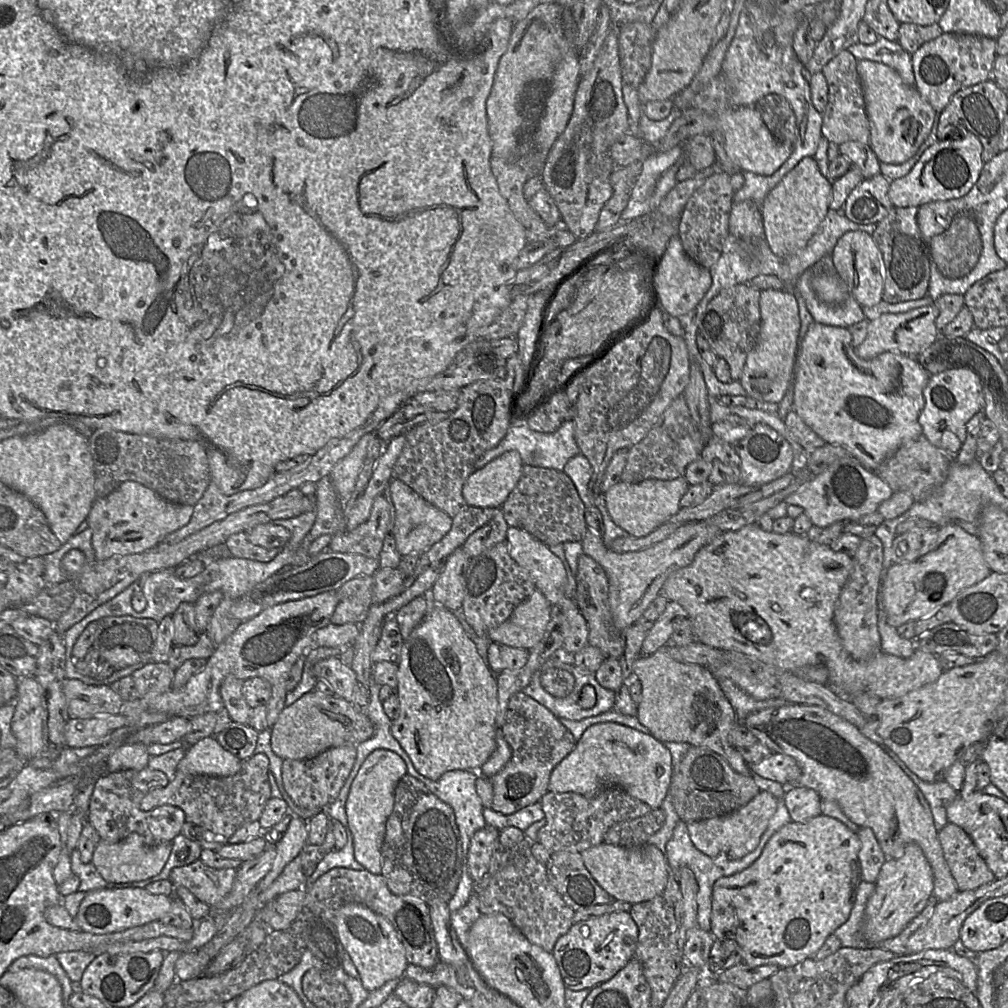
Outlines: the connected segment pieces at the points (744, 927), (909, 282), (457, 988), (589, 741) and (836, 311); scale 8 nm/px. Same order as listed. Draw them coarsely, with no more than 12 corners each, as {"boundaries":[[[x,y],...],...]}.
{"boundaries":[[[786,823],[714,883],[748,965],[811,957],[849,918],[860,840]],[[918,207],[892,208],[871,234],[884,265],[882,301],[927,295]],[[441,961],[433,969],[408,964],[404,977],[434,989],[445,986],[468,1002],[474,988],[461,985]],[[615,722],[588,727],[548,791],[620,788],[661,807],[666,745]],[[814,266],[799,277],[794,293],[815,323],[848,328],[865,320],[852,297],[822,302],[812,289]]]}

